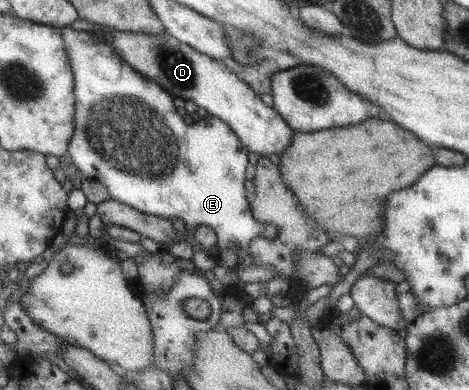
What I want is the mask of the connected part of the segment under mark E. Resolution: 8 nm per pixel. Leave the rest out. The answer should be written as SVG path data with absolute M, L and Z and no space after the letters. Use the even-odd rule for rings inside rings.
M68 25L61 28L61 36L74 78L74 132L68 141L67 153L72 164L87 179L102 184L110 199L127 204L138 212L163 219L180 218L186 230L184 241L192 246L192 251L202 251L212 258L224 250L231 250L236 255L233 250L235 245L246 252L250 238L275 237L272 225L267 222L258 224L250 216L243 185L248 150L226 123L216 117L206 117L199 118L197 125L186 124L176 114L173 95L168 94L158 82L134 71L102 37L89 31L72 30ZM196 225L210 226L216 232L214 247L209 250L199 248L191 238Z

